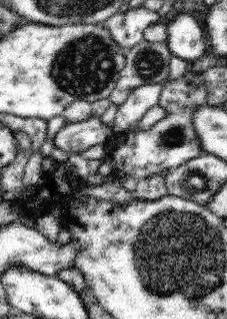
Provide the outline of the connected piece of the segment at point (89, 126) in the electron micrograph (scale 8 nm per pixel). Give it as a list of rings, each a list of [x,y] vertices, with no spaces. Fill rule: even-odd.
[[[93,116],[82,122],[65,122],[53,135],[52,145],[63,153],[81,155],[89,147],[97,143],[105,144],[114,136],[110,128],[103,129],[98,117]]]

